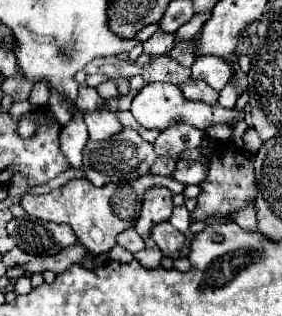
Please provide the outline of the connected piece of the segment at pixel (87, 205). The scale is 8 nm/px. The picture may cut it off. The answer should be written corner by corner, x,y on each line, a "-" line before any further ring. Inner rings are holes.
148,173
134,181
131,185
106,185
106,187
94,187
88,179
74,179
66,183
60,189
54,189
46,195
24,195
20,205
24,211
32,217
44,219
44,221
54,221
54,223
66,223
74,229
78,235
78,241
92,253
108,253
116,245
116,235
122,233
124,229
134,227
144,193
153,186
168,187
174,195
182,193
186,185
174,181
172,177
159,176

